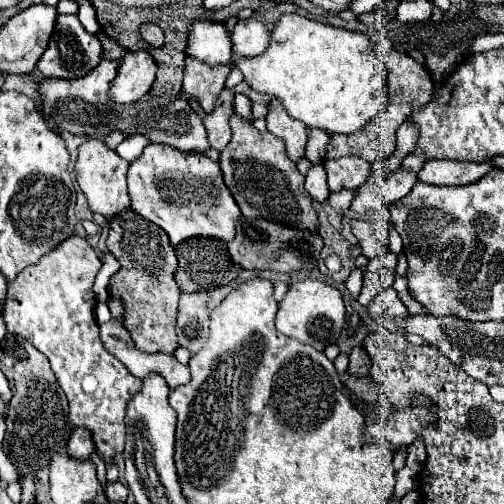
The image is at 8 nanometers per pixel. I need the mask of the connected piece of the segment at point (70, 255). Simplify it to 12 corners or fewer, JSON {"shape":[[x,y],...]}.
{"shape":[[81,235],[7,283],[7,331],[55,369],[109,461],[141,389],[99,339]]}

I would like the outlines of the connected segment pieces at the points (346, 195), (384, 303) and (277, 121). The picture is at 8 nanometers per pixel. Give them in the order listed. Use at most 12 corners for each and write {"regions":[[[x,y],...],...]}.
{"regions":[[[353,191],[329,195],[329,205],[335,213],[343,213],[355,199]],[[393,287],[381,289],[369,311],[375,321],[405,319],[407,307]],[[273,99],[267,131],[285,143],[287,157],[305,157],[307,127]]]}

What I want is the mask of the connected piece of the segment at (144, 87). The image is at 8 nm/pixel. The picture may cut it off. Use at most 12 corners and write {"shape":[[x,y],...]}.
{"shape":[[127,51],[111,97],[139,101],[155,81],[147,51]]}

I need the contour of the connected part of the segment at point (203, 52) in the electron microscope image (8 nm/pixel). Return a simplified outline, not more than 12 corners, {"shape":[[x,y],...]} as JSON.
{"shape":[[191,23],[187,57],[207,65],[229,63],[225,23]]}

